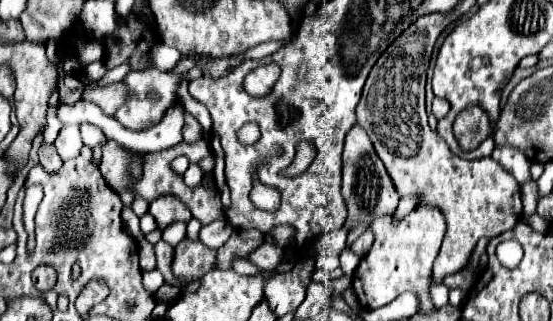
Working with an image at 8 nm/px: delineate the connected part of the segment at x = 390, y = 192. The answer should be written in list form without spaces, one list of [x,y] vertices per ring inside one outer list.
[[[355,125],[345,139],[345,149],[343,149],[343,189],[341,189],[345,201],[347,201],[347,209],[349,209],[349,217],[347,223],[351,229],[357,225],[371,225],[371,219],[375,219],[375,215],[387,215],[387,211],[395,211],[397,203],[399,203],[399,193],[383,165],[383,161],[377,157],[369,135]]]

